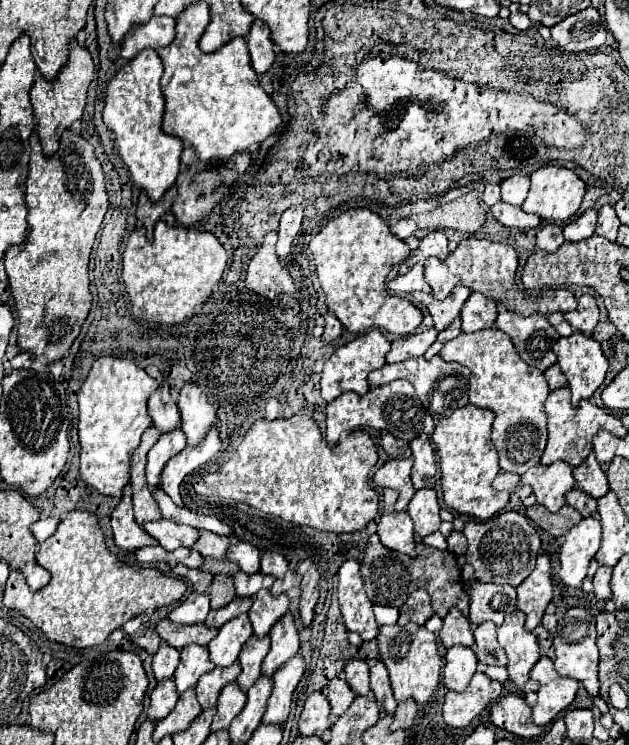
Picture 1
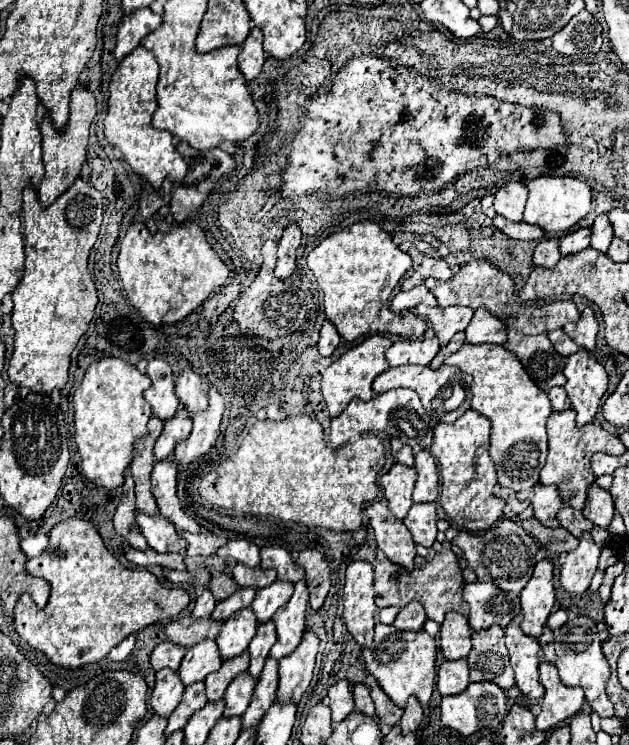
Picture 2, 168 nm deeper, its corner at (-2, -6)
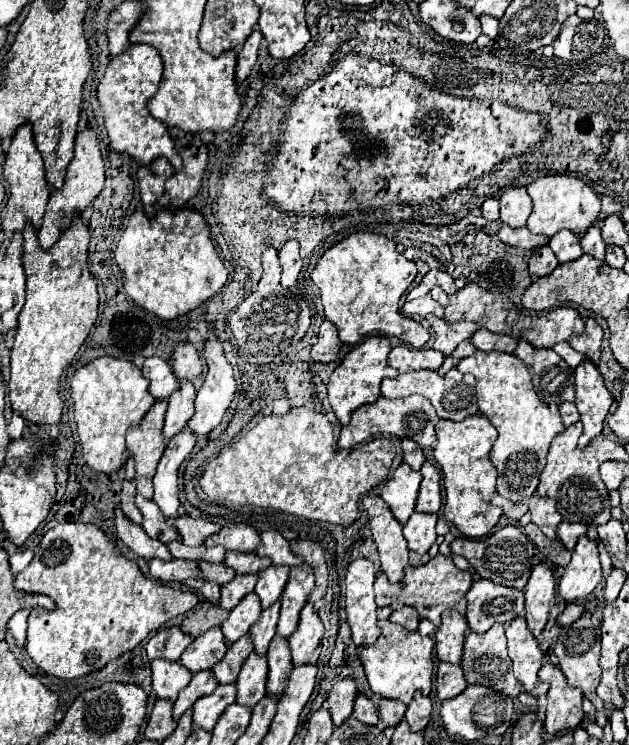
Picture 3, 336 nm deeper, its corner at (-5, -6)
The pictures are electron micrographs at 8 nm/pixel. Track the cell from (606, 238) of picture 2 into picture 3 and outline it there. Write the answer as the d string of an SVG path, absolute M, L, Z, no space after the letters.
M591 226L585 236L581 238L581 246L583 246L583 252L601 260L605 258L605 242L603 242L603 236L601 236L601 228L599 226Z

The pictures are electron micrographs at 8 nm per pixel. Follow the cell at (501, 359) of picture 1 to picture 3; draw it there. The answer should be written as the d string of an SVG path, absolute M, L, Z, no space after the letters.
M475 352L467 358L461 358L457 364L459 370L467 370L477 380L477 404L479 412L489 418L497 428L499 438L495 440L489 456L493 466L499 472L497 492L503 498L519 502L535 494L541 470L545 466L545 456L551 446L551 440L563 432L563 422L559 416L557 404L545 404L539 400L533 390L529 370L525 364L507 352Z

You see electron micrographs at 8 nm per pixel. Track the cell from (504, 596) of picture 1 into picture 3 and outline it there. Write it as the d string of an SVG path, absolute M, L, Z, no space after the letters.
M491 580L475 582L467 592L467 622L473 632L487 632L495 622L523 616L523 592L497 586Z

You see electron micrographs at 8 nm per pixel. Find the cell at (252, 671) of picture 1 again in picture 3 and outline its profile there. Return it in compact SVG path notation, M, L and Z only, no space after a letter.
M273 604L271 608L261 612L261 618L251 626L249 634L253 638L255 644L255 654L265 656L269 642L273 640L275 632L277 632L277 620L279 620L279 604Z

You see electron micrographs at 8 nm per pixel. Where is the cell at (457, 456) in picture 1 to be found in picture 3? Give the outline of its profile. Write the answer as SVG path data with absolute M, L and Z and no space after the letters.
M483 414L467 416L463 422L437 420L435 430L437 430L437 446L433 450L433 456L445 476L443 478L445 482L443 514L447 522L457 526L457 530L463 536L469 536L469 538L487 536L503 514L501 508L491 504L491 498L497 492L495 490L497 472L489 460L489 450L493 442L497 440L497 430Z

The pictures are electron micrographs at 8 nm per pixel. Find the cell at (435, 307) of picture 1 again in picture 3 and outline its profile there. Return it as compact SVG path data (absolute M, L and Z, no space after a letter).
M433 314L425 316L427 324L433 328L435 332L435 344L433 348L443 352L445 356L449 356L457 344L461 340L467 340L475 330L479 330L479 324L475 322L467 322L467 320L461 320L461 322L447 322L445 318L437 318Z

